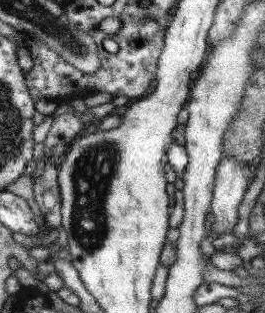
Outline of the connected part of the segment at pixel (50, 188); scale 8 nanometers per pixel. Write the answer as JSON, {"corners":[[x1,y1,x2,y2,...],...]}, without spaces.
{"corners":[[54,164,45,166,45,170,33,183,34,196,43,217,46,217,45,223,50,228,60,228,62,217,60,217,60,191,59,191,59,170]]}

